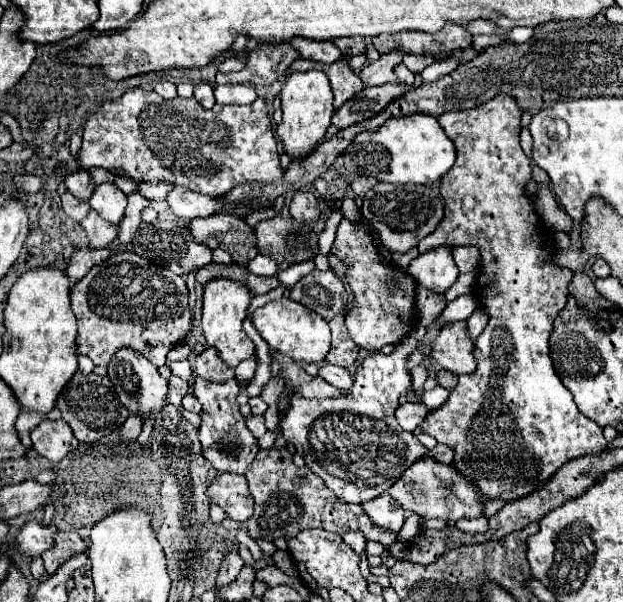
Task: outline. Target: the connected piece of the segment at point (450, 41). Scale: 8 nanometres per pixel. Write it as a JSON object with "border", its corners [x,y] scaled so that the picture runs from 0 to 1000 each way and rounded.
{"border":[[[716,42],[716,48],[703,51],[703,55],[665,55],[665,51],[645,51],[639,58],[604,58],[604,61],[591,61],[591,71],[600,71],[600,78],[610,88],[629,88],[636,85],[648,85],[648,88],[674,88],[674,91],[706,91],[716,95],[735,81],[748,81],[758,75],[758,58],[738,45],[738,42]]]}

